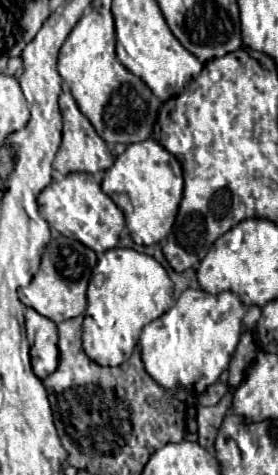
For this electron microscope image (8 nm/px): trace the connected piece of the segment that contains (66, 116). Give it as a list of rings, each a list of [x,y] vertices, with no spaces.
[[[67,88],[59,96],[59,108],[63,114],[63,142],[59,146],[55,160],[53,160],[53,168],[61,174],[69,174],[69,172],[95,174],[99,170],[107,170],[113,164],[113,156],[111,156],[107,144],[103,142],[103,138],[97,136],[91,122],[79,112],[79,108],[77,108],[77,104],[75,104],[75,100]]]

